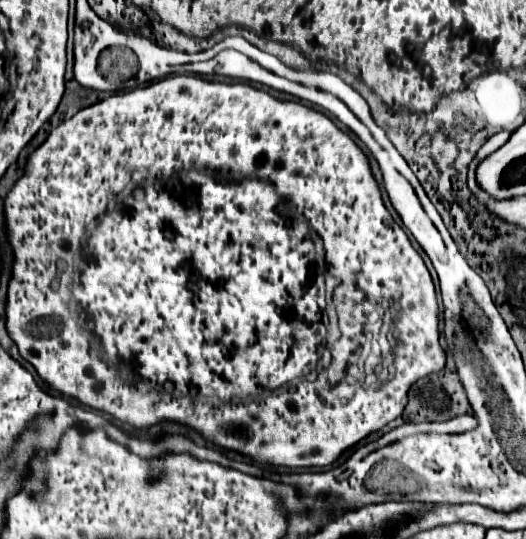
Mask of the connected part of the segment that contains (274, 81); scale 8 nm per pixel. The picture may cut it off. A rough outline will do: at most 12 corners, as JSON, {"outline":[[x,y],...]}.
{"outline":[[226,49],[204,63],[186,65],[192,75],[256,81],[310,101],[310,87],[290,83]]}

